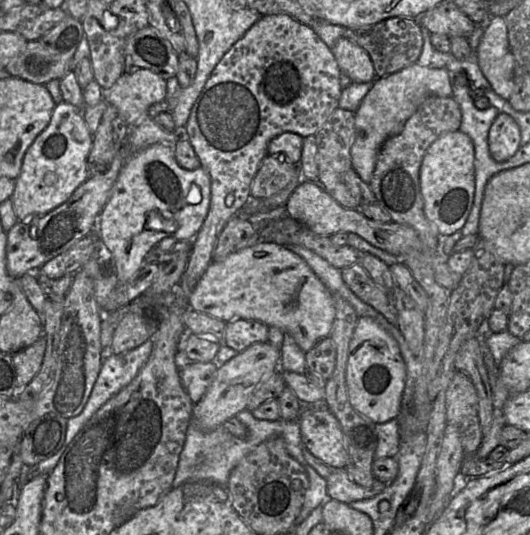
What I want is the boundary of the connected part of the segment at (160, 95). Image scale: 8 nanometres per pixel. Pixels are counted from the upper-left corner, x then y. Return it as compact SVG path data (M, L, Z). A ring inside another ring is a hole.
M149 69L124 73L108 90L102 90L107 104L113 105L129 127L138 125L155 104L166 98L167 83Z

